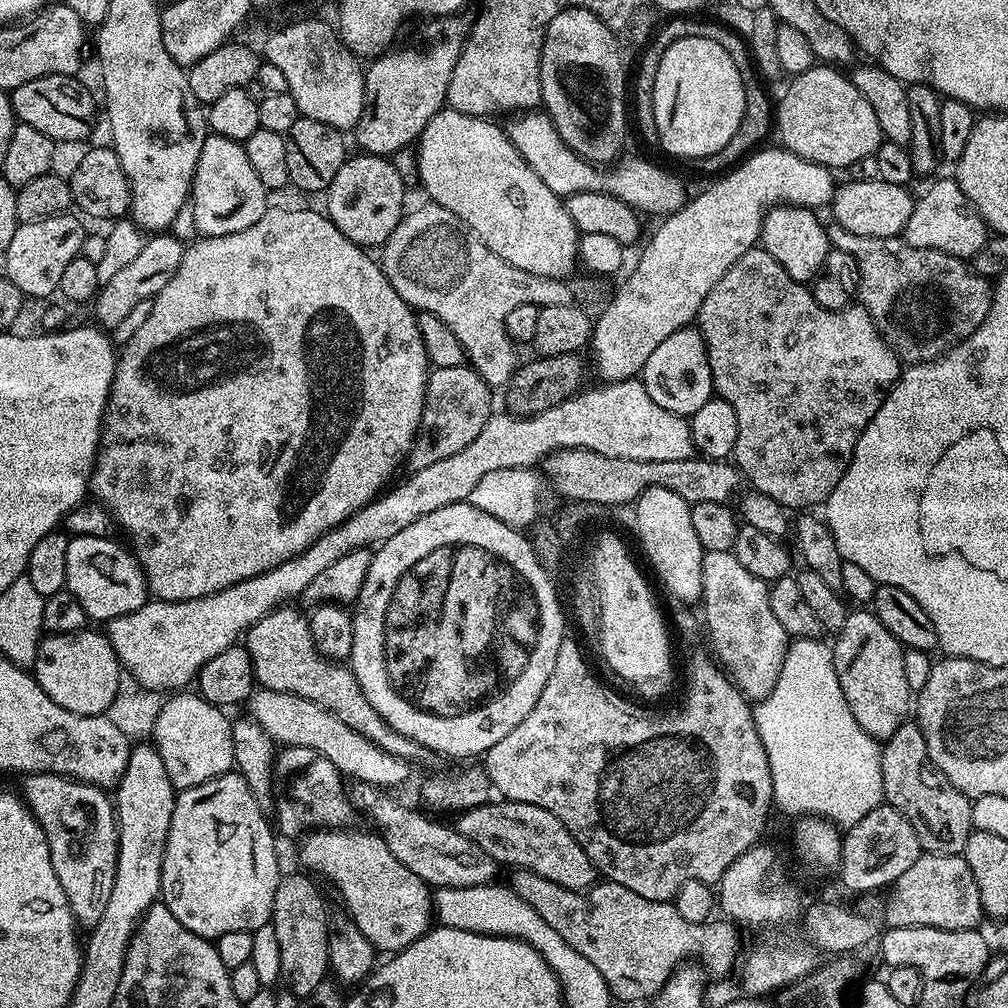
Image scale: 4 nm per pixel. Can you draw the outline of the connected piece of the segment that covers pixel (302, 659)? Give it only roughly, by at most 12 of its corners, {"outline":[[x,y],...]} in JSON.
{"outline":[[273,609],[245,633],[255,681],[322,706],[394,758],[440,753],[394,731],[308,616]]}

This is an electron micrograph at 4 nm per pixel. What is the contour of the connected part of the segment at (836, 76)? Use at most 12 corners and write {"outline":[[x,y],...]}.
{"outline":[[839,67],[791,77],[779,143],[833,170],[874,156],[878,117]]}

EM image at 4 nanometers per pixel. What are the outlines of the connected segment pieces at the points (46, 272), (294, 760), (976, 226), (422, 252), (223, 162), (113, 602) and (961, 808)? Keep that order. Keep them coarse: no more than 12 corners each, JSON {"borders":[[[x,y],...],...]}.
{"borders":[[[79,215],[21,224],[2,260],[25,297],[48,296],[81,255]],[[285,745],[275,773],[292,780],[275,801],[277,829],[347,825],[344,777],[324,756]],[[955,179],[912,205],[902,239],[971,261],[990,238]],[[449,208],[405,211],[378,263],[442,318],[496,390],[518,367],[523,304],[567,279],[498,258]],[[205,135],[190,189],[200,236],[249,229],[268,190],[243,143]],[[72,536],[65,589],[88,619],[148,603],[135,555],[106,536]],[[920,725],[883,741],[885,801],[921,849],[963,853],[973,801],[928,760]]]}

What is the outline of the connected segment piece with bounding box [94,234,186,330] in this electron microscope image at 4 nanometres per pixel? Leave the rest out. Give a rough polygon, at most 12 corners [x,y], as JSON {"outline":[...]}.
{"outline":[[149,235],[94,297],[105,329],[170,282],[186,244]]}

